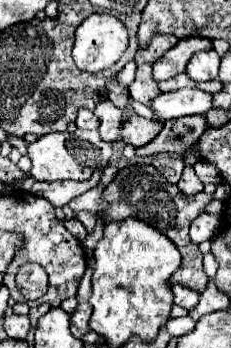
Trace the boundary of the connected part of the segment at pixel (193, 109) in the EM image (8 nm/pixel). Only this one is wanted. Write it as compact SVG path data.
M180 89L172 93L160 93L152 99L150 109L156 117L168 121L186 115L204 115L212 109L212 95L200 89Z

